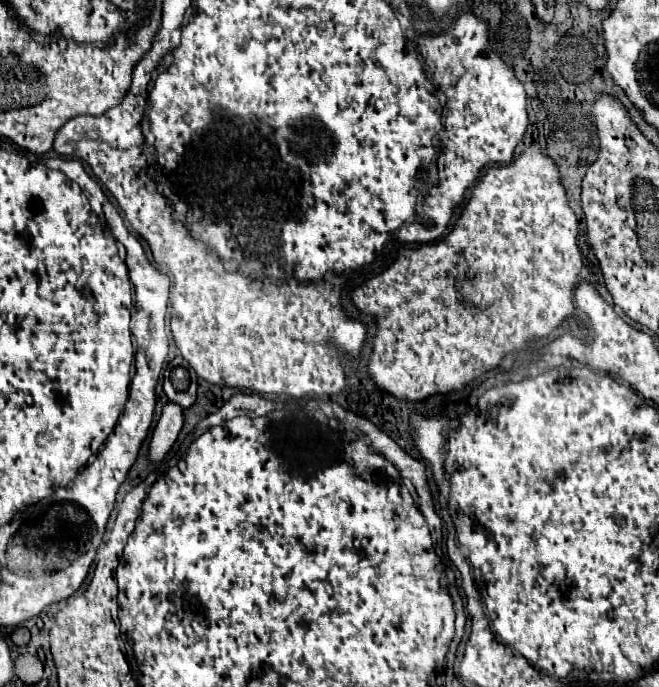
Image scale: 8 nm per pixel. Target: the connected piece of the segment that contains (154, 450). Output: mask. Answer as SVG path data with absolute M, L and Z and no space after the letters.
M167 404L163 408L163 414L155 426L155 432L149 444L147 458L151 462L159 462L169 452L169 448L175 444L179 436L181 426L183 426L183 410L177 404Z

